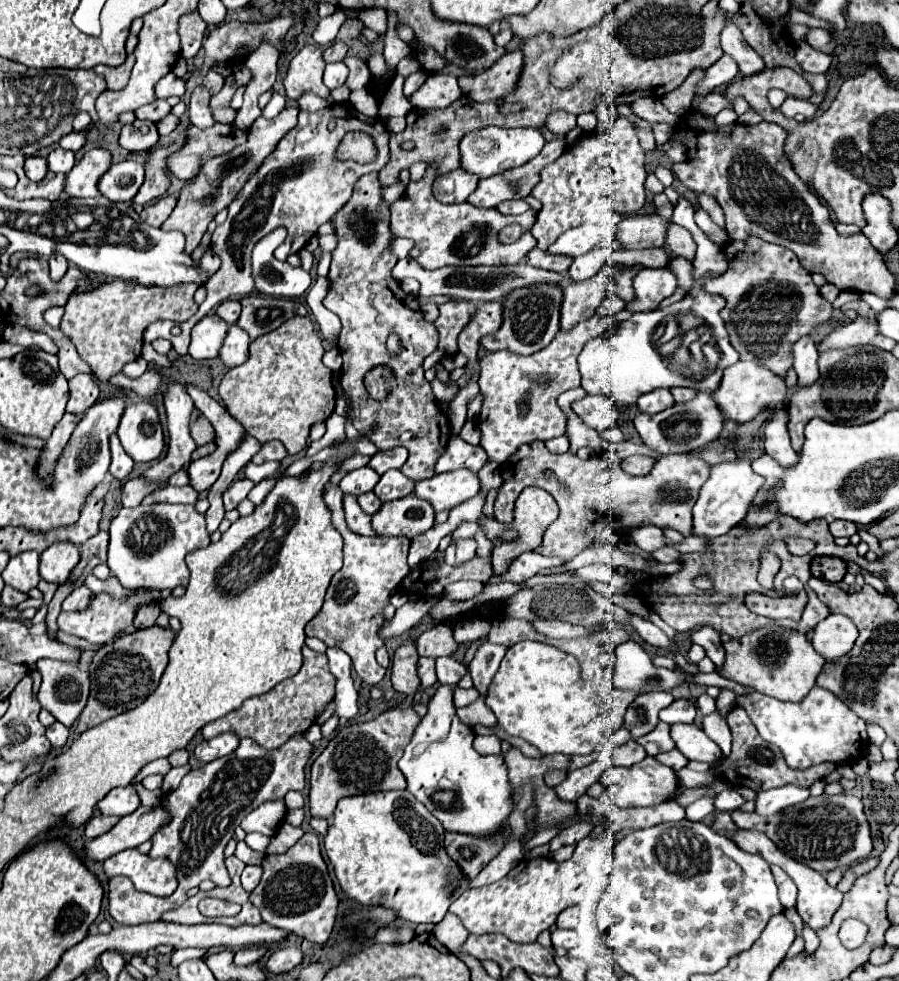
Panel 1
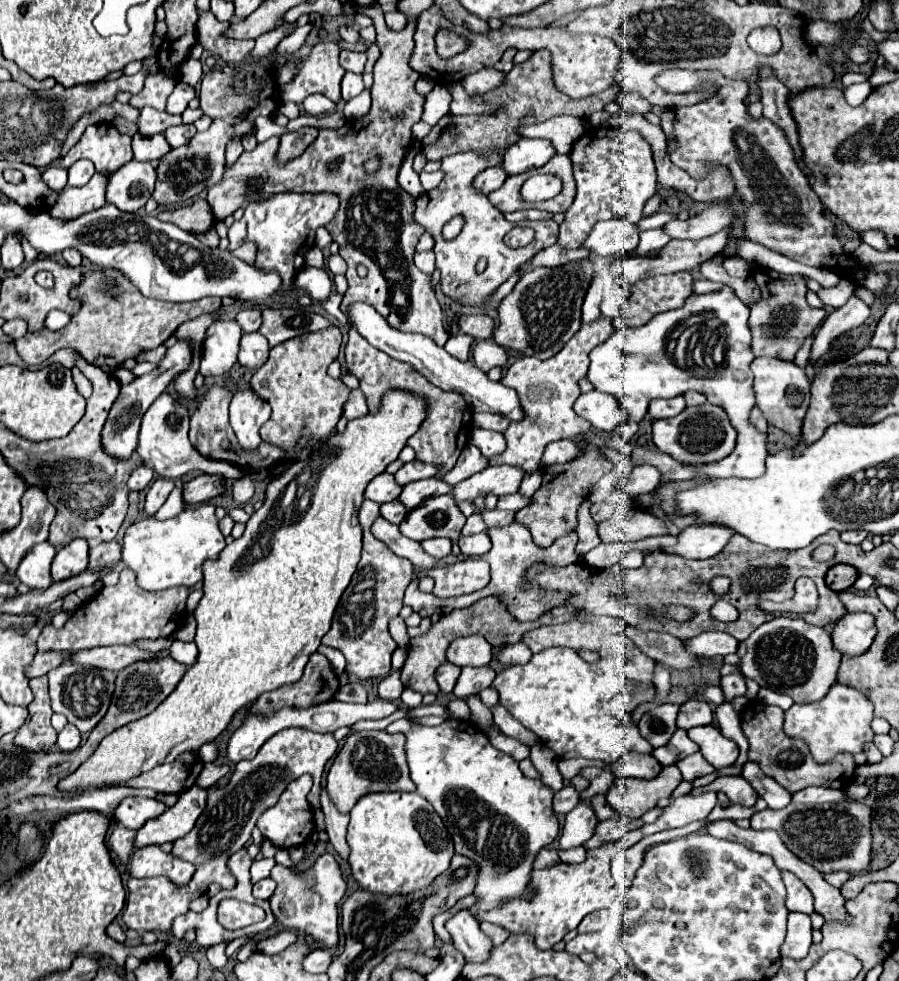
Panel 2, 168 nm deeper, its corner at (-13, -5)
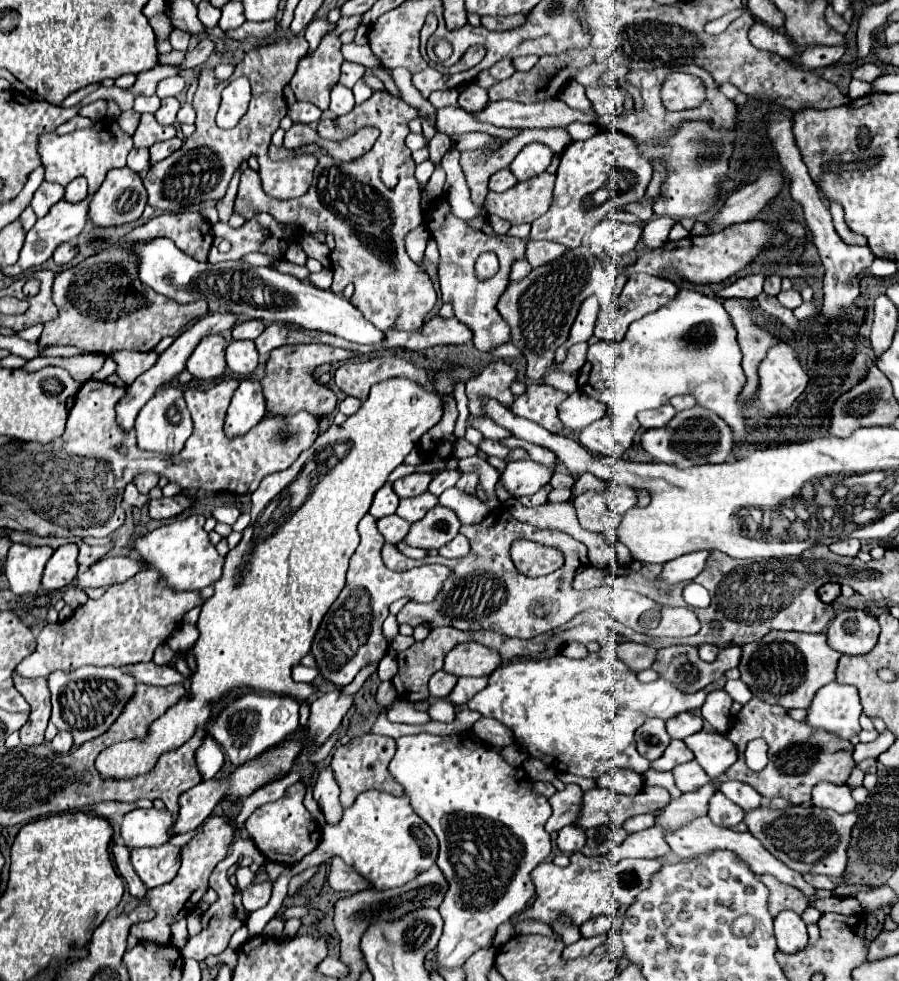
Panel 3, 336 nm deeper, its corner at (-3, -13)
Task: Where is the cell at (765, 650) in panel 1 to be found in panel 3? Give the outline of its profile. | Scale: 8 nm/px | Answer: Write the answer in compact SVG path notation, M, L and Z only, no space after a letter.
M772 630L758 642L748 642L742 646L742 662L738 664L740 680L750 688L750 692L768 704L778 704L784 708L808 708L814 694L834 680L834 670L840 652L826 644L826 634L806 634L806 632L782 632Z

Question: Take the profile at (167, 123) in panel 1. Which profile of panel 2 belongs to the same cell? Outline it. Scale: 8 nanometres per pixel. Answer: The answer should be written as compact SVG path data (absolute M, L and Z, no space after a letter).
M182 124L182 126L174 126L174 128L168 128L166 132L164 132L164 136L166 136L166 140L168 140L168 144L172 146L172 148L178 148L178 146L184 146L192 136L196 134L196 128L194 128L194 124Z

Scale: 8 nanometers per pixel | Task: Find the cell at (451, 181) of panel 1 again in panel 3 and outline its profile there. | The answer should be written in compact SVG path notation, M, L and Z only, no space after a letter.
M504 168L504 170L498 170L496 174L490 176L488 190L492 190L492 192L504 192L504 190L512 188L516 182L518 182L518 180L514 178L514 174L512 174L508 168Z

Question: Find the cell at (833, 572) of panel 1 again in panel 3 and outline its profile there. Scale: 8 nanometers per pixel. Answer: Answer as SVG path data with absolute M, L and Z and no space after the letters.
M824 584L818 588L818 596L822 602L832 604L840 596L840 584Z

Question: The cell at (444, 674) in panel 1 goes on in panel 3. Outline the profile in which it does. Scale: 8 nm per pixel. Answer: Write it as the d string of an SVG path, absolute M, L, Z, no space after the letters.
M482 676L482 678L460 678L454 686L454 690L450 692L448 700L456 706L462 706L466 704L476 692L480 692L484 686L488 684L488 678Z

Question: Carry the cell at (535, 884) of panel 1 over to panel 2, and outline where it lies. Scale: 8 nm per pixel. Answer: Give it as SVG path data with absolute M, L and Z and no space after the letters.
M610 842L596 850L588 850L586 860L582 864L560 862L544 870L534 870L530 890L536 890L536 896L532 900L506 902L502 908L496 908L488 914L480 914L480 920L500 924L506 930L512 930L512 934L532 934L536 938L536 946L548 950L556 942L560 942L570 930L576 930L584 916L600 908L608 908L614 902L622 902L626 898L626 882L618 882L612 876L612 858L620 852L622 848L616 842Z

